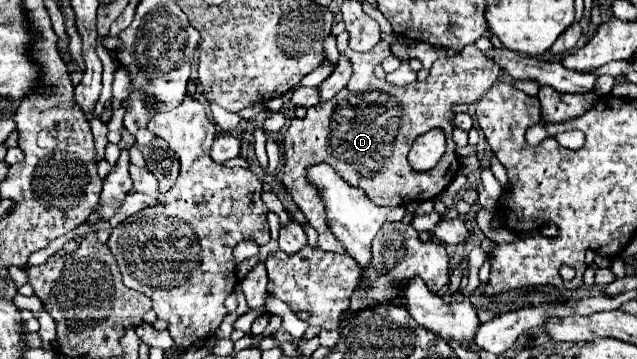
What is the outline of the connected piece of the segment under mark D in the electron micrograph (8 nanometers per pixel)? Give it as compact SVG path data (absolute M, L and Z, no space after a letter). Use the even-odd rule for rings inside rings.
M343 32L337 36L337 50L345 54L353 64L353 76L335 98L309 108L307 118L291 120L289 130L283 134L283 154L287 158L283 184L287 186L295 204L307 216L309 224L317 230L319 248L325 252L347 254L347 250L337 242L337 238L333 238L333 232L325 222L325 208L321 198L315 194L315 186L305 180L307 168L317 162L333 166L333 170L337 170L337 174L341 174L345 182L365 190L365 196L371 198L371 202L377 206L401 206L409 204L411 200L433 200L449 186L449 182L457 176L461 168L459 158L455 154L455 142L451 138L451 108L455 104L479 102L481 96L497 82L501 68L493 60L485 58L485 54L473 44L461 50L457 56L445 56L443 60L439 58L431 66L431 74L425 82L413 82L405 88L399 88L389 84L387 80L375 78L375 67L391 54L387 42L381 40L373 50L361 54L353 52L347 46L347 32ZM433 128L445 132L447 150L433 170L419 174L411 170L407 154L413 140L421 132L429 132Z

